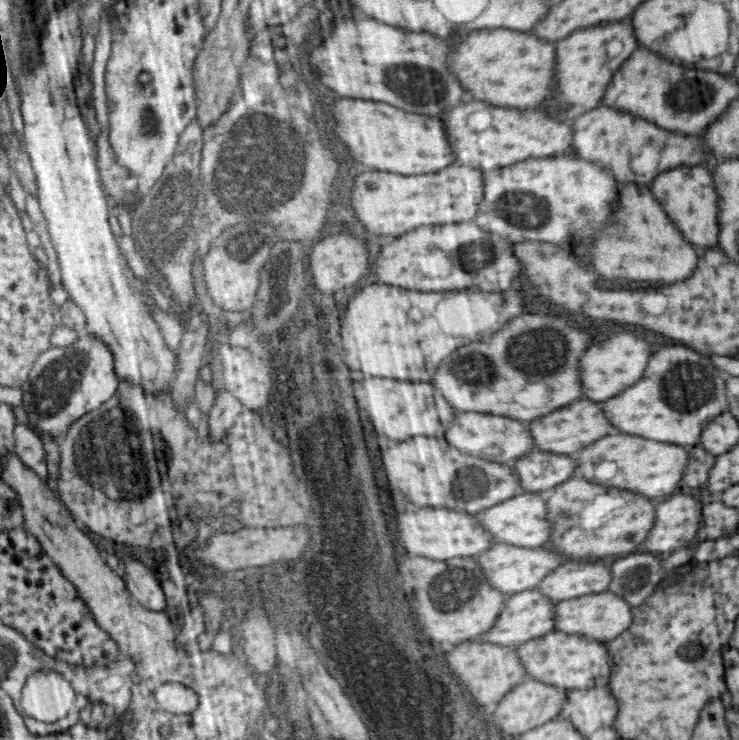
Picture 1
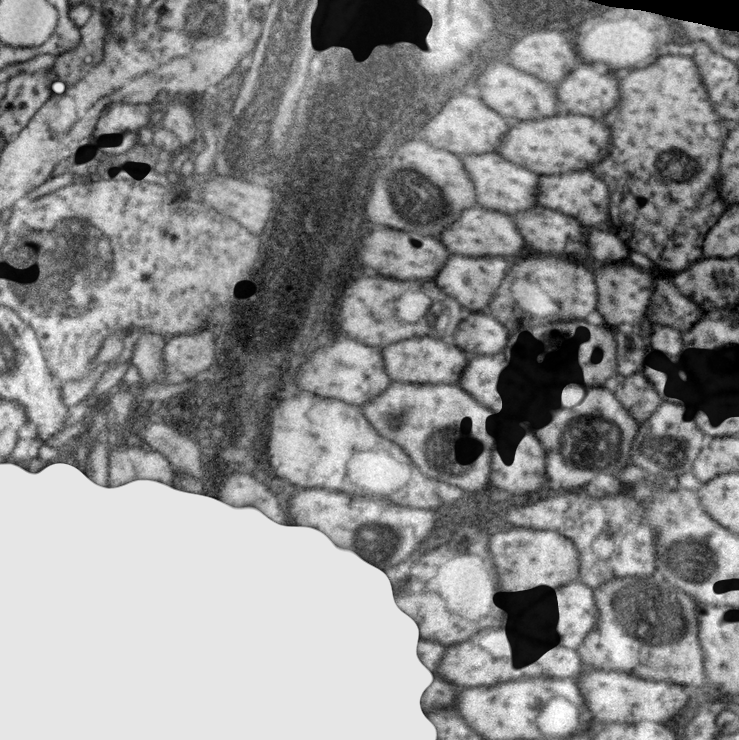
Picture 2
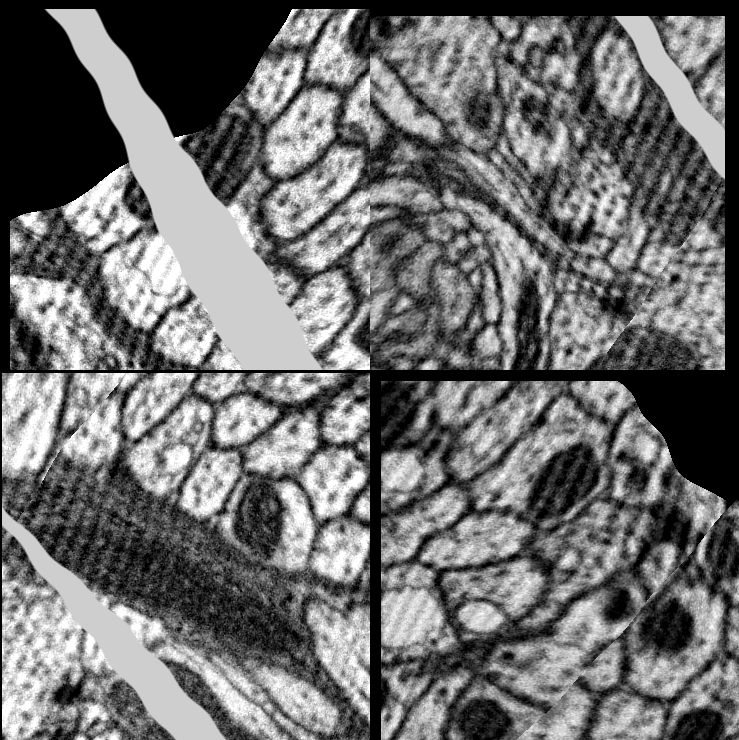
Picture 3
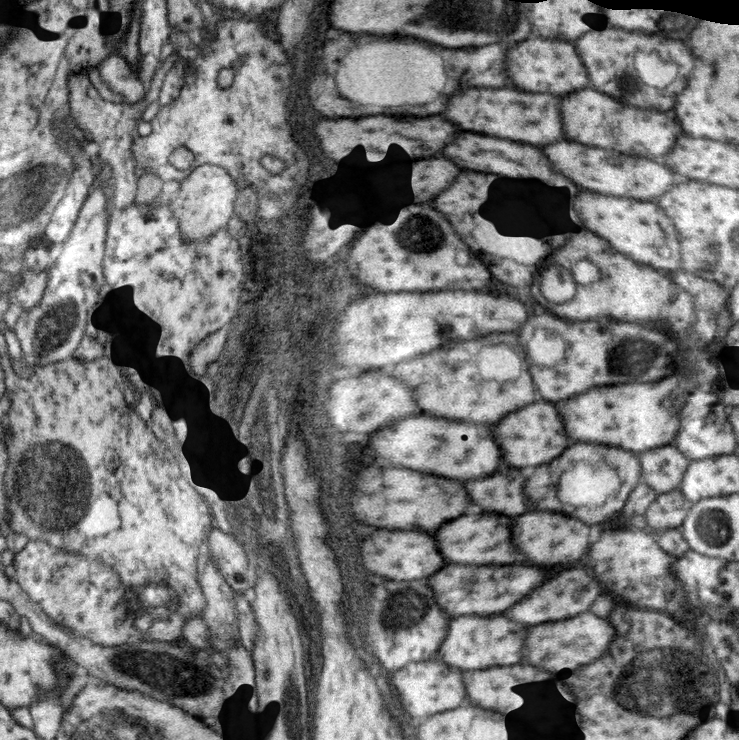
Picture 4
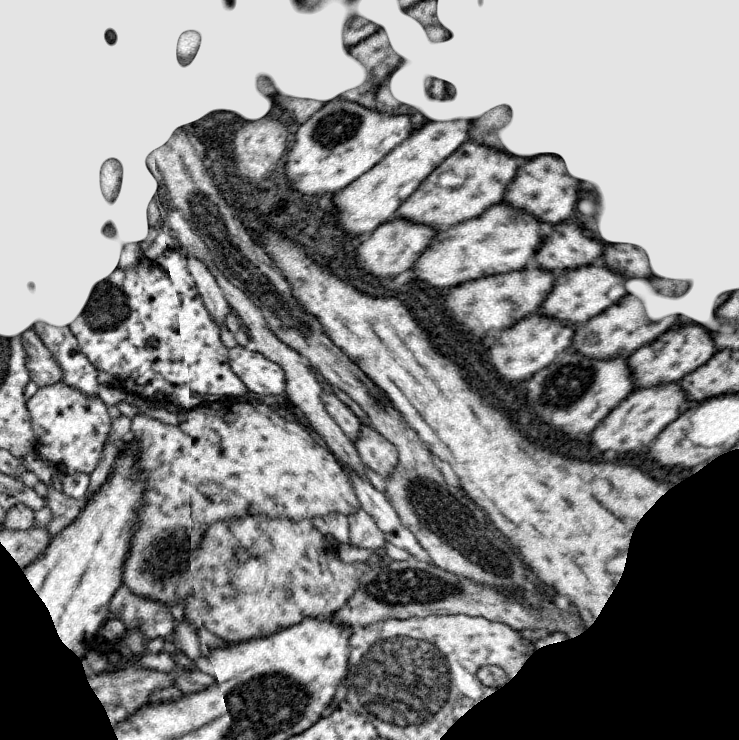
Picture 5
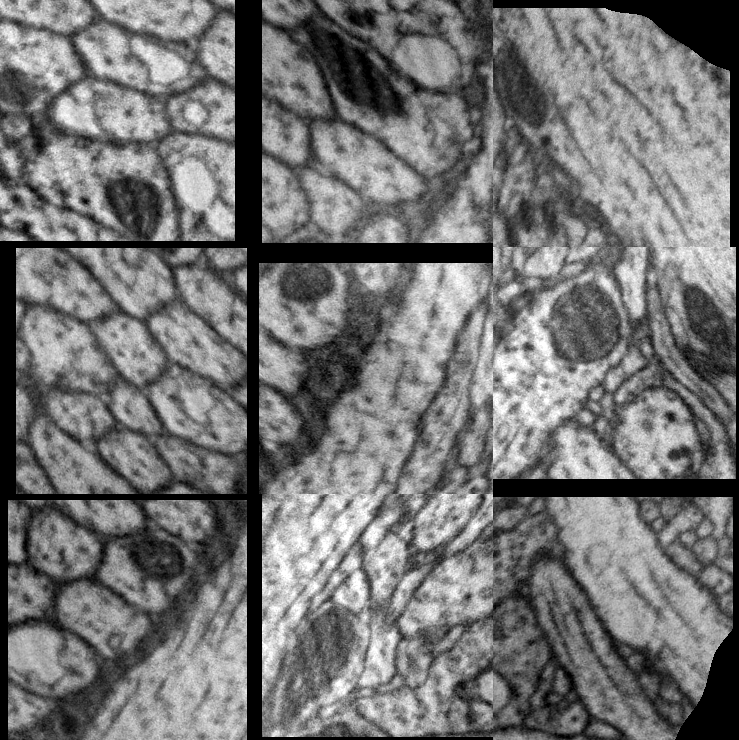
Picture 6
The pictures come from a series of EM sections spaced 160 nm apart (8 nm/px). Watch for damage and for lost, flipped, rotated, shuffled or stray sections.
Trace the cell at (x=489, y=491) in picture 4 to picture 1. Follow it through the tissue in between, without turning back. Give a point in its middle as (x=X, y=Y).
(x=539, y=471)

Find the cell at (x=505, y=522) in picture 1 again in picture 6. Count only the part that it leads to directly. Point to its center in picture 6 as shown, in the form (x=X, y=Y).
(x=136, y=460)

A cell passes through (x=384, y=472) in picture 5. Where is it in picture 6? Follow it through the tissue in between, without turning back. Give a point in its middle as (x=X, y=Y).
(x=353, y=593)

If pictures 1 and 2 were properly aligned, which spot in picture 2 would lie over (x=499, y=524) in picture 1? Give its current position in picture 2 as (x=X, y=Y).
(x=436, y=264)

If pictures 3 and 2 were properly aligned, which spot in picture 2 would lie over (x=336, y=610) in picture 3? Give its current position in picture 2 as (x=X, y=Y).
(x=437, y=102)

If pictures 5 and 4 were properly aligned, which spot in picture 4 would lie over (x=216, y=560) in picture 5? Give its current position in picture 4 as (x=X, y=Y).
(x=65, y=545)

